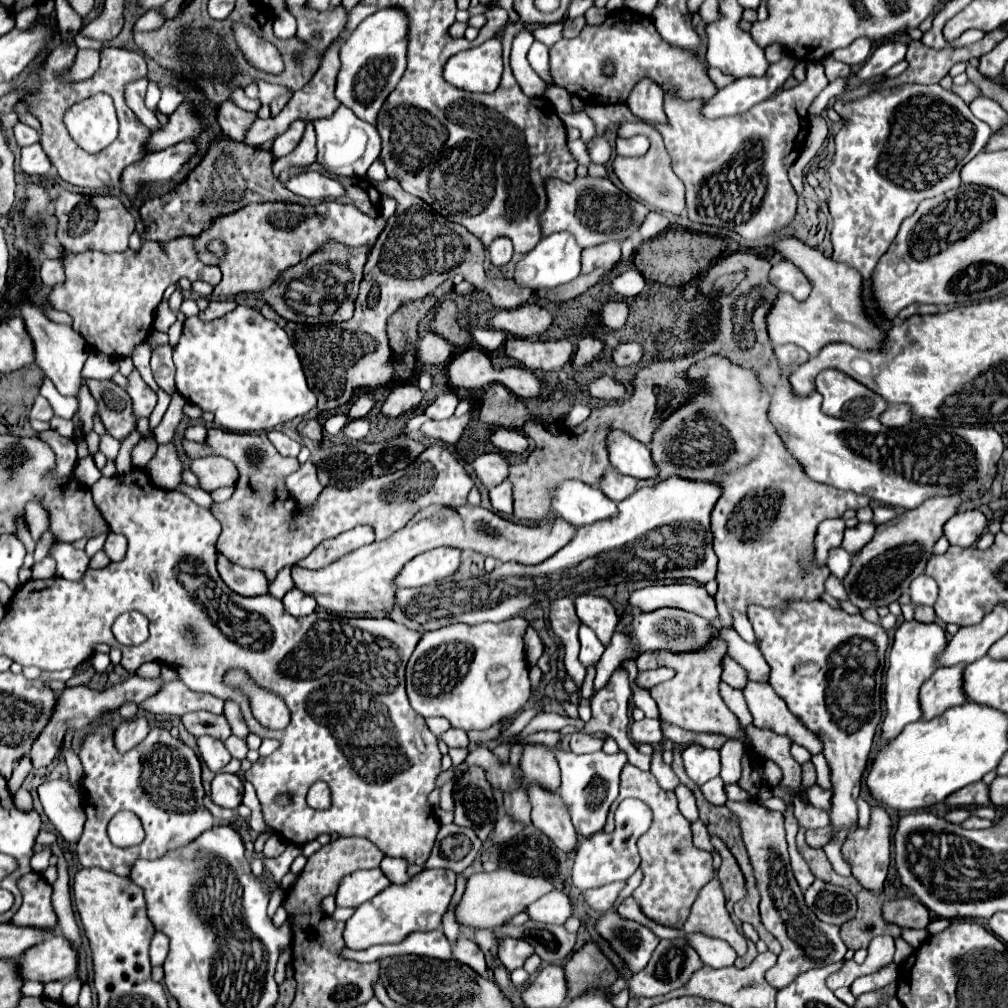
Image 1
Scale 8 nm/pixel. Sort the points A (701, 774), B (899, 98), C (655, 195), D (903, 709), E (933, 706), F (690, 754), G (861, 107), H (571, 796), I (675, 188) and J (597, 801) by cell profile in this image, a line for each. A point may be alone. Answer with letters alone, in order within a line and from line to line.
A F
B G
C I
D
E
H J

